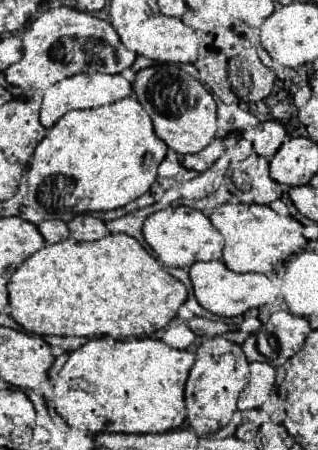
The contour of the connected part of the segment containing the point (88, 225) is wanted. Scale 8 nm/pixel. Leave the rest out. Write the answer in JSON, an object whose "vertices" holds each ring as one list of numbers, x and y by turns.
{"vertices":[[76,214,70,224,70,234,76,240,98,240,106,234,106,226,100,218,92,216,92,214]]}

